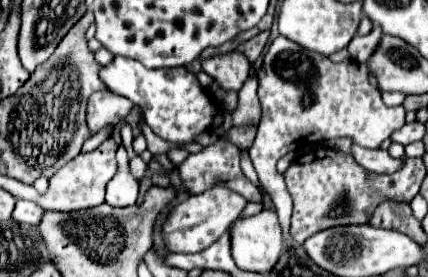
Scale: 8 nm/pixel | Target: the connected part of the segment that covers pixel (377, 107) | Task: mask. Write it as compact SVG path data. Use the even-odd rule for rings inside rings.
M278 35L264 55L262 69L258 71L258 97L262 103L262 123L258 125L256 139L250 147L250 159L260 183L272 197L282 227L284 249L292 249L292 199L286 191L284 177L276 171L278 159L306 143L318 143L336 137L350 137L360 147L378 149L384 139L404 127L406 113L404 107L384 105L380 91L368 81L366 65L352 59L332 63L328 57L308 51L284 35Z

